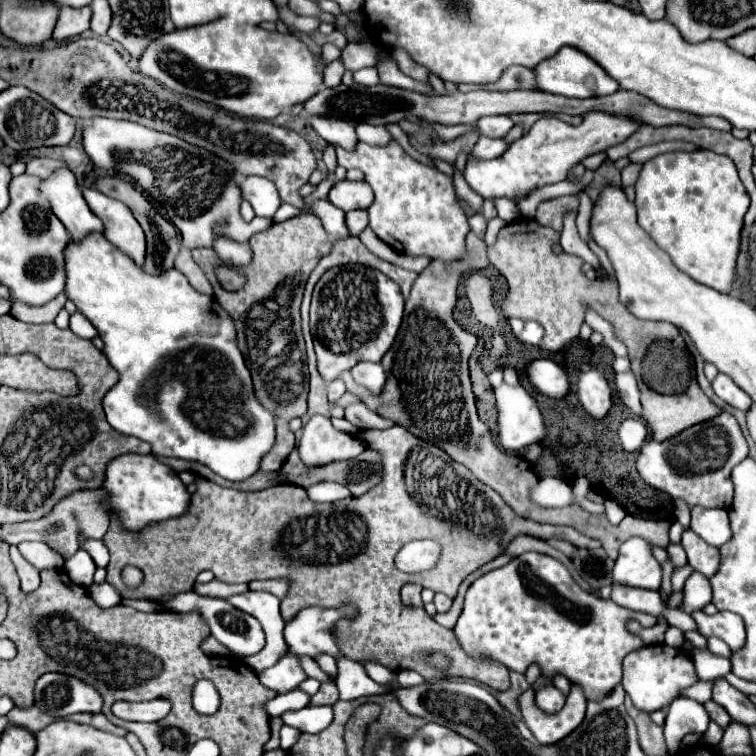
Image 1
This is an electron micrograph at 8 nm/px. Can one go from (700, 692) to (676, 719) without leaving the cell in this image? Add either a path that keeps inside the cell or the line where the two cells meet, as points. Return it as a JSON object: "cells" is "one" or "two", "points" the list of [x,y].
{"cells":"two","points":[[679,696],[687,697],[688,699],[693,699],[694,701],[699,701],[701,704],[703,704]]}

